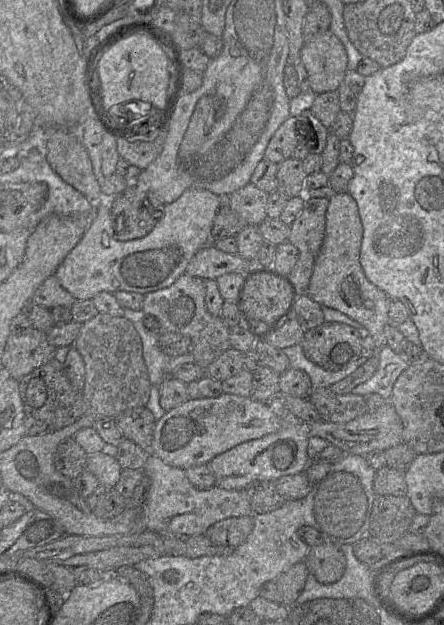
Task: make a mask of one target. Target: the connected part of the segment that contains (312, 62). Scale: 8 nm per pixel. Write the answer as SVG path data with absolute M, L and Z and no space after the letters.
M330 31L306 38L300 51L310 91L337 91L344 82L348 57L341 41Z

